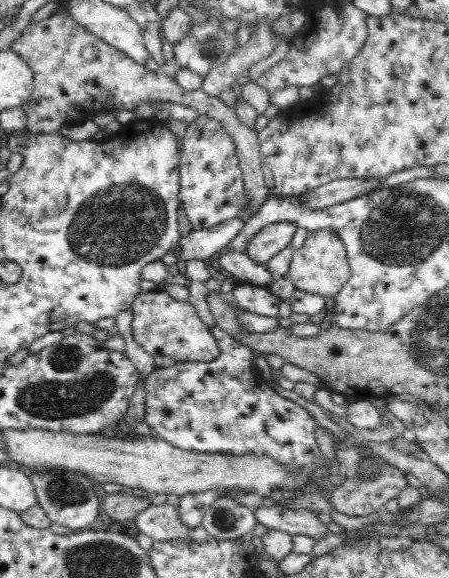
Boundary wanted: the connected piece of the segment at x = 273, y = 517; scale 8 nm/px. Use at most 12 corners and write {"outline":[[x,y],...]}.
{"outline":[[269,503],[254,511],[258,523],[315,541],[327,526],[311,510]]}

